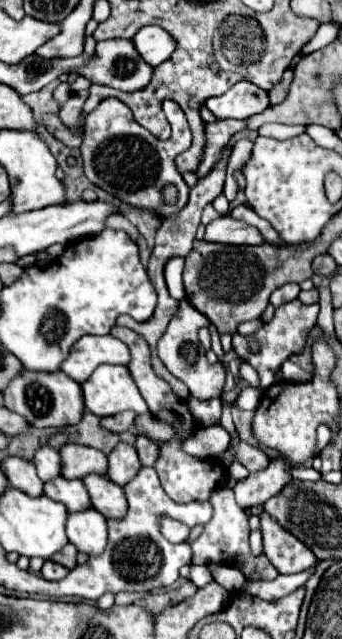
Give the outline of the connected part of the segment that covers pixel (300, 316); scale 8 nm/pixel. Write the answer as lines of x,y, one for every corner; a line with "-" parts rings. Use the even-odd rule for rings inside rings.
294,299
290,303
284,303
276,309
274,313
274,319
270,323
264,323
262,329
258,329
256,333
252,333
250,337
244,337
240,333
234,333
232,335
232,349
236,351
236,355
250,363
258,375
260,375
260,385
264,389
268,389
272,383
276,383
276,371
282,367
282,363
292,357
292,355
300,355
304,351
304,345
306,345
306,339
308,339
308,333
310,329
316,325
316,319
318,319
318,311
320,311
320,305
304,305
302,301
-
248,339
256,339
260,343
260,353
248,353
246,345
248,345

